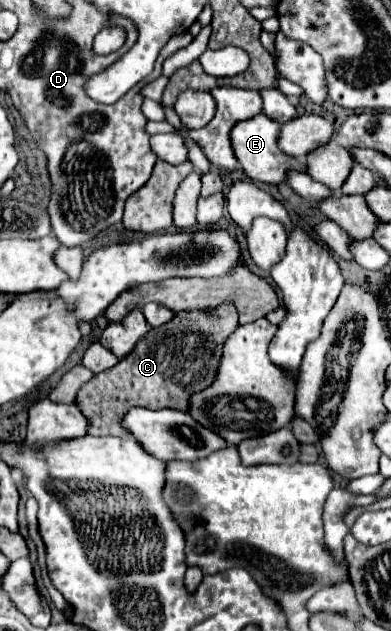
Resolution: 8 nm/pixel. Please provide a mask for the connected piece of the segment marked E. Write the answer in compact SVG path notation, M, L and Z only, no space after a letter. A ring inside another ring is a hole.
M259 113L247 121L239 121L233 129L231 129L231 147L235 153L235 159L241 163L245 175L251 181L259 181L259 183L271 183L277 185L281 181L285 181L285 171L287 169L301 169L305 171L305 165L301 165L295 157L285 155L279 147L277 147L277 133L279 133L279 123L271 121L267 115Z

